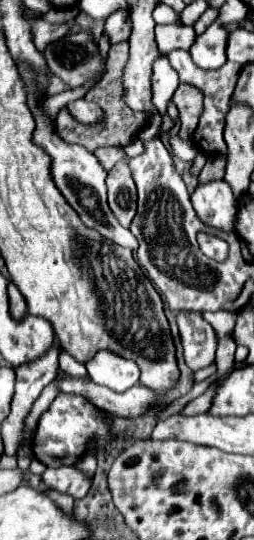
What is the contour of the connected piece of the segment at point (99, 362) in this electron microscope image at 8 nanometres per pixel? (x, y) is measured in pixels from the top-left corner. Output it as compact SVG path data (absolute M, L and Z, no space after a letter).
M99 351L87 363L87 373L93 383L105 385L117 393L127 391L129 387L133 387L139 381L137 365L111 351Z

